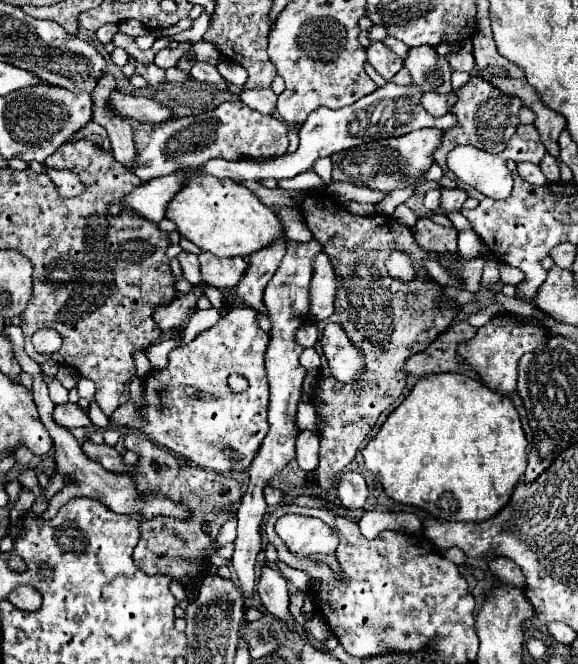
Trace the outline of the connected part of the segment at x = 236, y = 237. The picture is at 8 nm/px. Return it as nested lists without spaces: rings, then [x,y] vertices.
[[[208,175],[192,177],[172,199],[172,205],[168,205],[166,217],[176,223],[182,237],[216,257],[248,257],[270,247],[278,239],[284,239],[284,225],[280,217],[250,189],[232,179],[216,179]]]

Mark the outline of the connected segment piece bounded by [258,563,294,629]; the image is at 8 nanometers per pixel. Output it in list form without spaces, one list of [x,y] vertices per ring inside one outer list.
[[[266,563],[260,569],[258,595],[260,595],[262,603],[264,603],[264,607],[274,617],[278,617],[280,621],[284,621],[292,629],[294,617],[288,611],[288,587],[286,587],[286,579],[282,577],[280,571],[270,569]]]

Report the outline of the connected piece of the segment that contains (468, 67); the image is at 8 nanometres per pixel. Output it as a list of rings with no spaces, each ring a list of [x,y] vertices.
[[[466,51],[450,53],[446,59],[448,59],[452,71],[466,71],[466,73],[470,73],[474,69],[474,57],[470,53],[466,53]]]

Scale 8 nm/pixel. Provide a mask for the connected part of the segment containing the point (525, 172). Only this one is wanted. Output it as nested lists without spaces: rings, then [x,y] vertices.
[[[520,163],[520,165],[518,165],[518,173],[520,173],[524,179],[528,179],[528,183],[534,183],[534,185],[544,185],[544,183],[548,183],[546,177],[544,177],[544,173],[540,171],[540,167],[534,165],[534,163]]]

